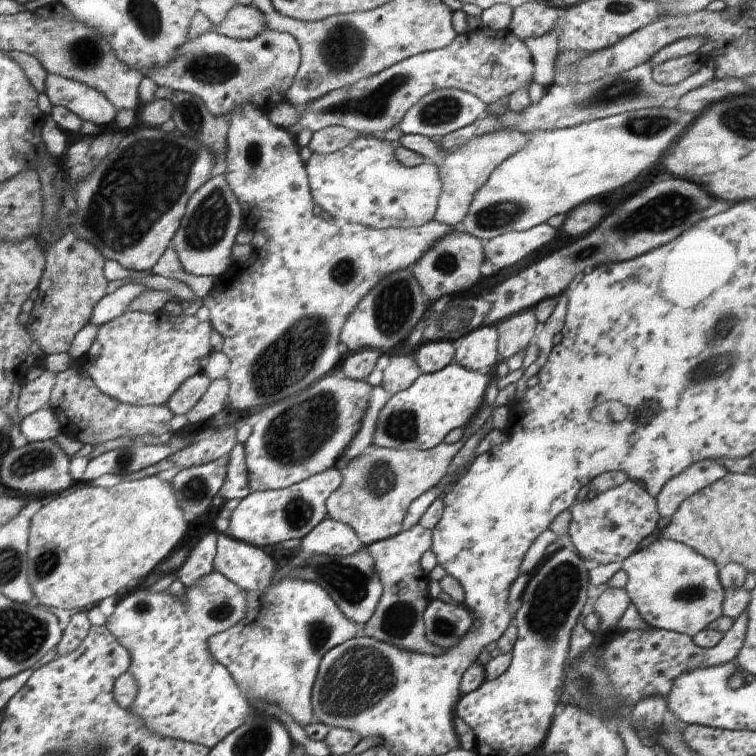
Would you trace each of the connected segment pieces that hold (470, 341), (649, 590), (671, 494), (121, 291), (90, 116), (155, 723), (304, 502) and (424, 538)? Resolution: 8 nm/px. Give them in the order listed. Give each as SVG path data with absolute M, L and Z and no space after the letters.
M483 324L473 331L468 329L454 341L453 362L468 370L493 375L501 359L497 349L498 339L497 325Z
M657 528L646 547L634 551L621 562L621 569L628 575L625 589L649 627L693 637L723 615L725 590L714 562L688 545L665 538L662 533L663 529Z
M700 460L683 470L676 478L668 480L656 496L658 514L669 519L674 516L678 506L692 494L726 476L723 464L714 460Z
M128 282L114 292L104 295L104 298L94 306L90 323L99 327L119 317L138 296L142 296L148 290L150 288L144 284Z
M46 74L43 92L53 107L63 106L84 121L100 126L115 122L114 105L99 90L82 82Z
M212 570L196 584L186 586L185 597L186 601L181 601L168 590L150 592L149 588L136 588L118 602L105 625L130 654L128 672L138 684L138 694L128 708L130 714L140 718L152 734L201 744L211 749L227 734L250 720L254 713L253 706L238 690L226 667L214 660L208 648L209 637L232 628L245 618L246 592L220 572Z
M335 466L315 474L298 484L283 489L249 492L230 514L228 534L249 545L262 548L290 540L304 538L324 518L327 498L342 484L342 475Z
M420 523L404 530L396 536L379 540L365 549L370 552L374 561L374 572L382 583L383 592L372 618L359 628L364 636L375 638L378 641L394 644L408 652L418 654L432 654L440 656L444 649L432 644L425 636L423 621L424 610L430 602L429 577L420 566L420 558L432 546L432 529L423 527Z

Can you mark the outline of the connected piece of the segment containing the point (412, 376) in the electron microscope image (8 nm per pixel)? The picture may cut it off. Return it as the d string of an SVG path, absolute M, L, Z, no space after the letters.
M394 354L390 358L390 364L383 370L382 388L386 390L389 397L394 396L406 390L421 373L413 357Z

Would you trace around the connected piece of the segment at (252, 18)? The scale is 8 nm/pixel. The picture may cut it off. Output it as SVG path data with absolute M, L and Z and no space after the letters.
M236 5L228 10L226 20L218 26L212 25L215 33L233 38L250 40L262 34L266 27L266 20L262 12L246 5Z

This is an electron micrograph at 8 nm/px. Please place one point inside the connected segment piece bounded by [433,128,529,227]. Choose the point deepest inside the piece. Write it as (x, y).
(463, 172)

